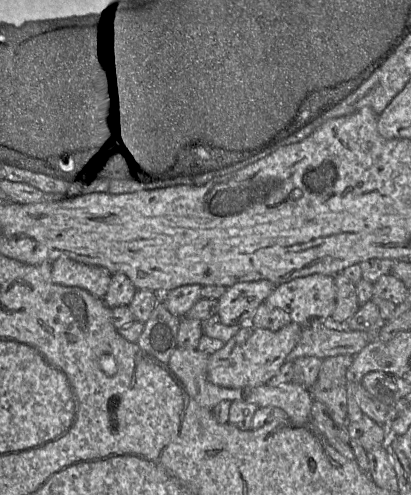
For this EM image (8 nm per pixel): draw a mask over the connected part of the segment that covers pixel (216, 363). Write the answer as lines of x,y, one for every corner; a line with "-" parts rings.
291,322
278,331
258,328
247,323
224,346
209,355
207,365
208,380
224,388
244,389
267,384
274,377
287,356
297,345
303,328

